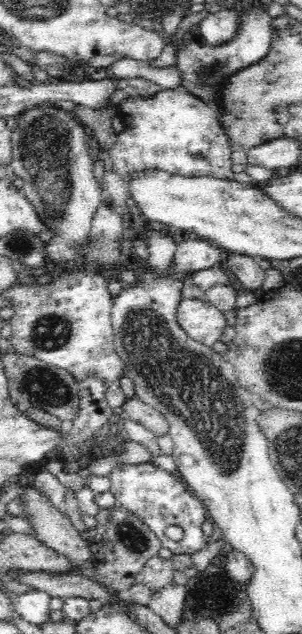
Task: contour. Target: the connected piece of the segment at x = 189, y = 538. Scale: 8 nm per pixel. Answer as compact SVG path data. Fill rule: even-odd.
M149 463L116 465L107 481L111 483L109 491L115 495L116 501L140 516L148 528L160 538L162 546L172 550L172 553L176 555L196 554L210 543L202 532L202 523L206 521L207 507L204 507L203 501L198 500L187 490L175 475ZM170 525L176 525L182 529L183 537L180 541L172 541L170 537L166 537L166 527L170 527Z

